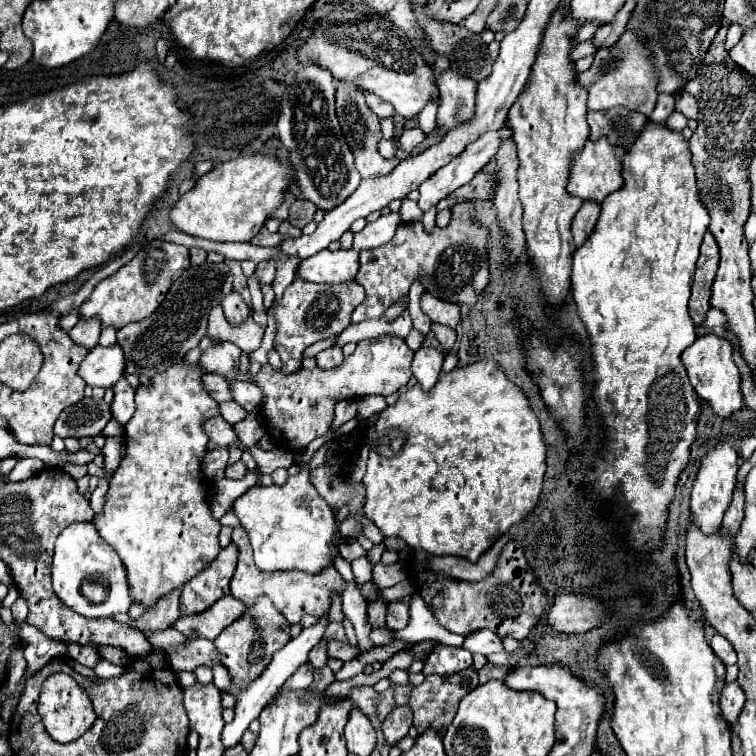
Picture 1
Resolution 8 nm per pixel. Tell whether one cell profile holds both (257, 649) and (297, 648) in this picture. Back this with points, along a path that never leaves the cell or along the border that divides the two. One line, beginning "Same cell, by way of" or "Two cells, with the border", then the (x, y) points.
Two cells, with the border (244, 687), (247, 687), (252, 681), (260, 677), (271, 663), (273, 654), (282, 647), (285, 647), (291, 641), (291, 638)

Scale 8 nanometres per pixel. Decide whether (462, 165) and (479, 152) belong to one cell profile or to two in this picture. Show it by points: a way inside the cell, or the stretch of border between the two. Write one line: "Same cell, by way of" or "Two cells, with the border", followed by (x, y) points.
Same cell, by way of (474, 160)

